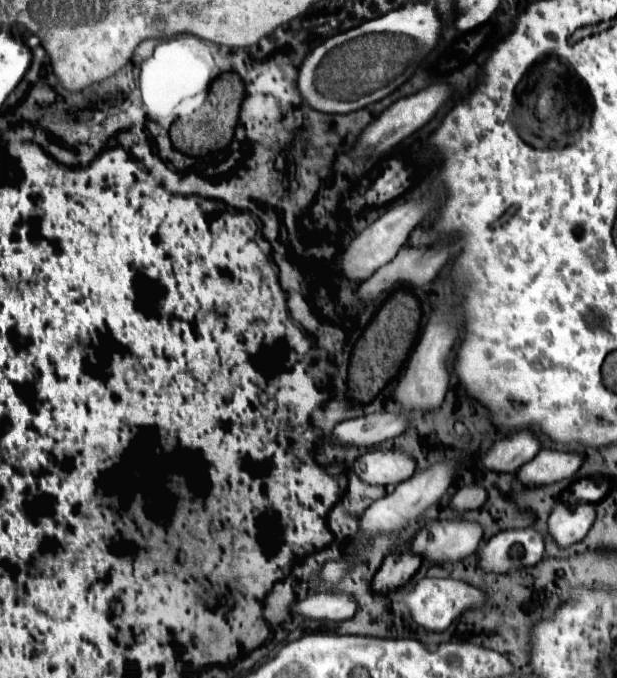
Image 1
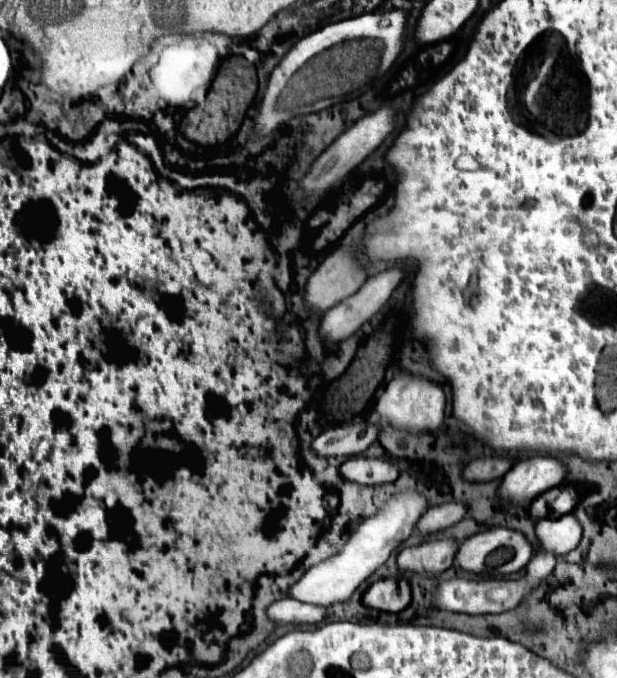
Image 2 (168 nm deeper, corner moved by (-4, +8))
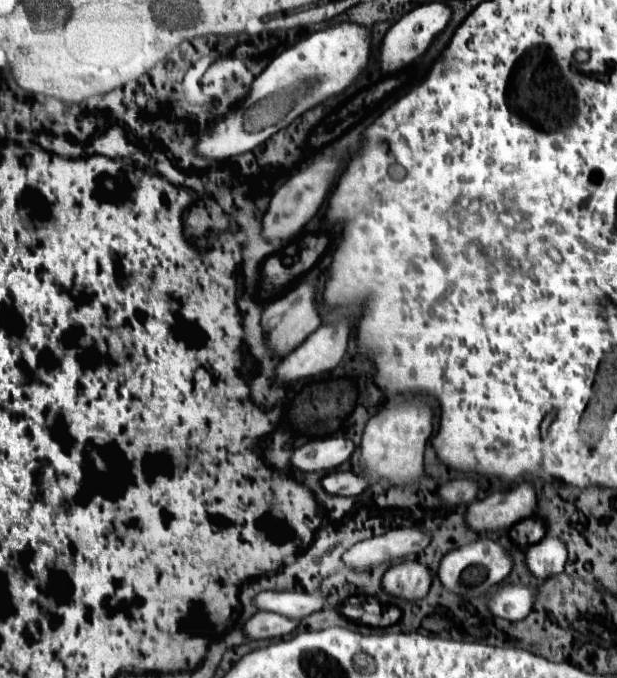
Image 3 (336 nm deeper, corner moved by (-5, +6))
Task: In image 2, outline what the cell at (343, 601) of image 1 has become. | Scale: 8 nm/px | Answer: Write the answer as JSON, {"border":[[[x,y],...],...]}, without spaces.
{"border":[[[285,597],[275,601],[267,609],[267,615],[275,623],[319,623],[327,617],[327,607],[309,605],[309,603],[301,603],[297,599]]]}

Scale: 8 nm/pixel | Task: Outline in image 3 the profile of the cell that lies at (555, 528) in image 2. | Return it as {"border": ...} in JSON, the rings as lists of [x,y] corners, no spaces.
{"border":[[[546,535],[540,543],[530,545],[526,549],[526,565],[536,579],[550,579],[550,575],[558,575],[564,571],[566,563],[566,545]]]}

